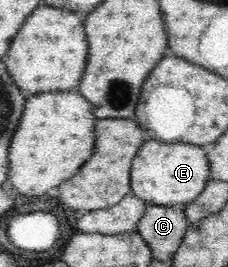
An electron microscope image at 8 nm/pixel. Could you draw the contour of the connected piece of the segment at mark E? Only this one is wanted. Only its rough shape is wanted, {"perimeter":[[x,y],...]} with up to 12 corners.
{"perimeter":[[147,139],[132,194],[180,207],[210,179],[207,148]]}

